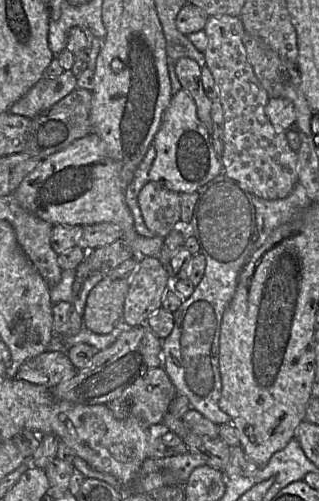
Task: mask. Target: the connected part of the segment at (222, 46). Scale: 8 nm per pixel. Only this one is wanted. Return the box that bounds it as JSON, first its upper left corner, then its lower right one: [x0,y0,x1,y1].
[203,16,299,200]

